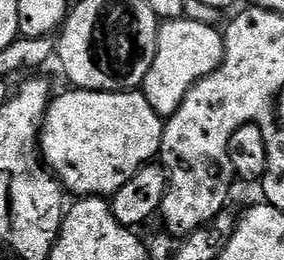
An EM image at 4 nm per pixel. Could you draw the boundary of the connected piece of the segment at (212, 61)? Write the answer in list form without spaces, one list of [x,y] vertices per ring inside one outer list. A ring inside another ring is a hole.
[[[179,19],[164,21],[157,30],[157,53],[155,62],[151,62],[151,70],[147,70],[147,78],[143,85],[143,91],[147,102],[158,112],[162,118],[168,118],[179,110],[183,98],[203,78],[207,78],[223,62],[225,57],[225,37],[220,27],[195,22],[194,20]]]

